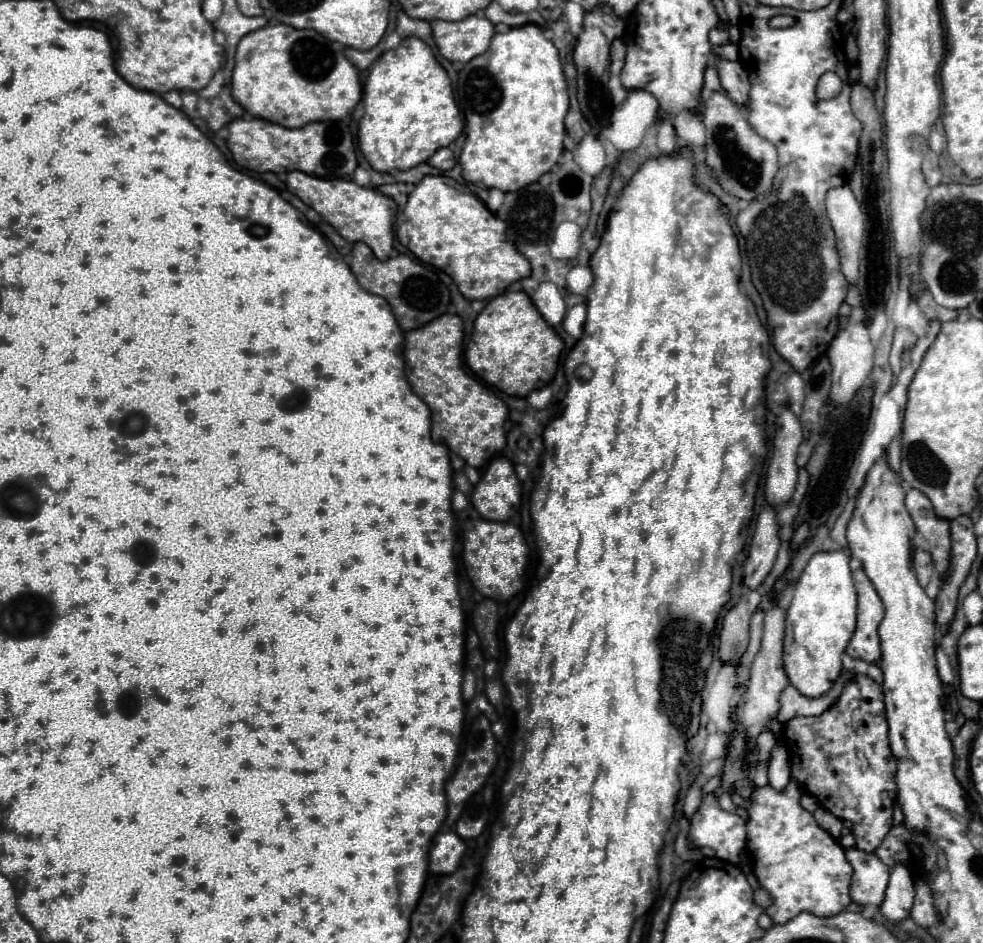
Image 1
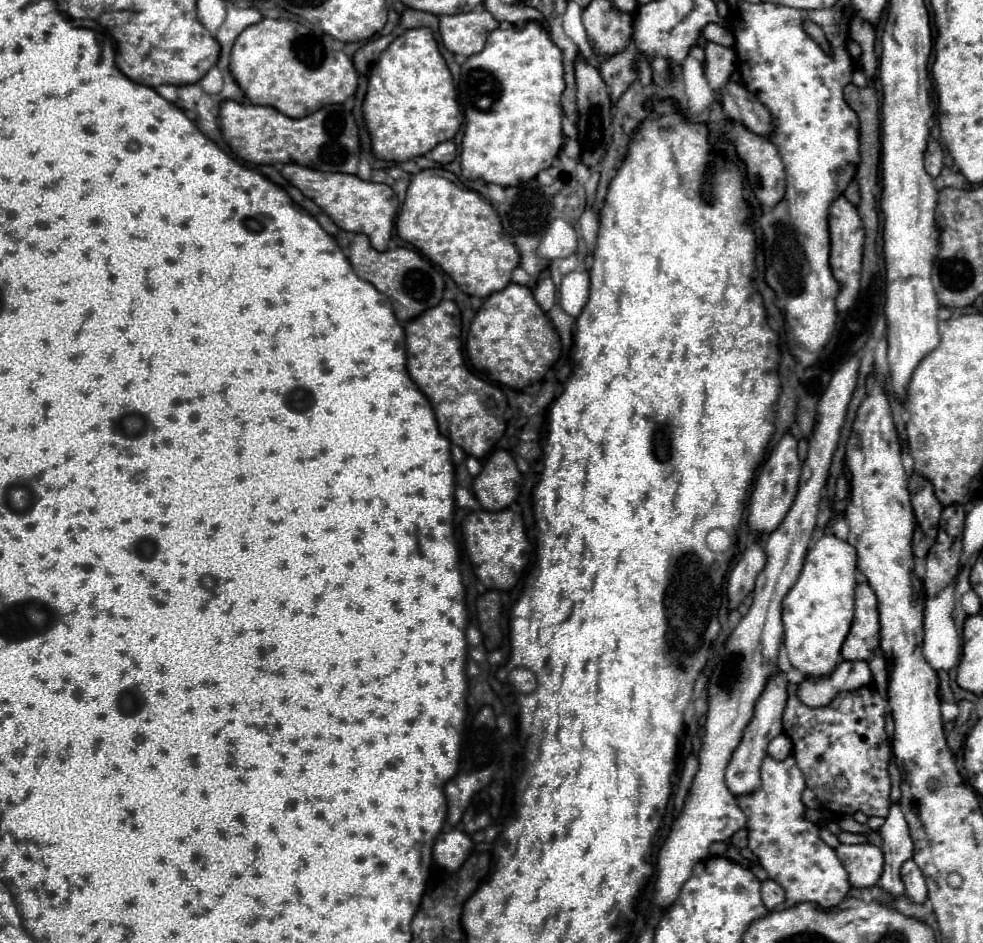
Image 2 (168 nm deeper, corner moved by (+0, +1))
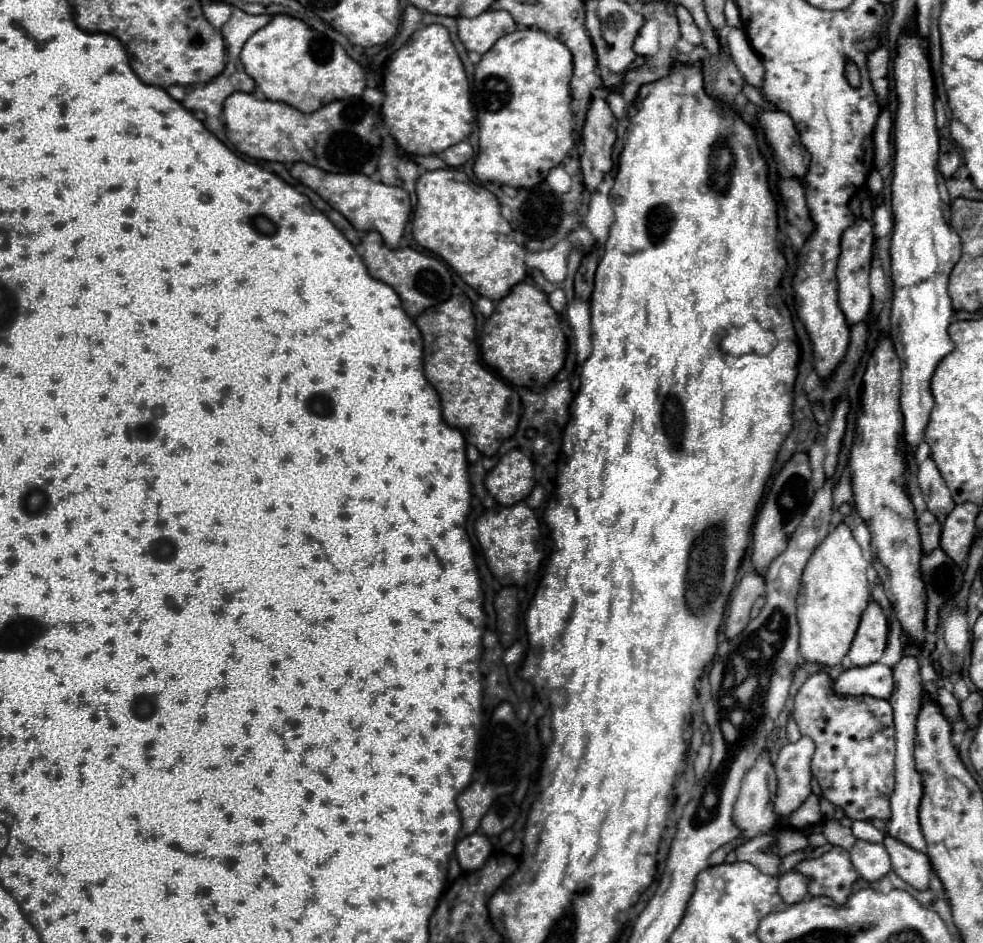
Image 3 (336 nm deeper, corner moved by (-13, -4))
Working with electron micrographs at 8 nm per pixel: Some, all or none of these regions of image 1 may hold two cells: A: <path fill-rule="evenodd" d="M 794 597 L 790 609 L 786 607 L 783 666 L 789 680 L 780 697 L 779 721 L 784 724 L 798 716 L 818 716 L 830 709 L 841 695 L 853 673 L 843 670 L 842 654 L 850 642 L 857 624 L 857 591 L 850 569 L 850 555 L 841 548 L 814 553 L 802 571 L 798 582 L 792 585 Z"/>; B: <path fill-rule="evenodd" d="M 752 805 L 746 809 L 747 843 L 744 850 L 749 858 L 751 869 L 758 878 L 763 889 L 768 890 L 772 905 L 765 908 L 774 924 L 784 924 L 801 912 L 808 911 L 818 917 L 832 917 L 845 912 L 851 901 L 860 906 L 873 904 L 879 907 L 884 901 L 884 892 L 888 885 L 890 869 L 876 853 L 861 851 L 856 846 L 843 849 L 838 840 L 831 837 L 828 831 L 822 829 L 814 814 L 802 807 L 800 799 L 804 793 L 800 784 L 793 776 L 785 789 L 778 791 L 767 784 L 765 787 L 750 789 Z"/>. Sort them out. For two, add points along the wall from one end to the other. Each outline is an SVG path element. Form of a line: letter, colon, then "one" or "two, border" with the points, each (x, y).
A: two, border (843, 670), (825, 692), (813, 698), (800, 693), (789, 684)
B: two, border (845, 850), (845, 859), (852, 870), (849, 882), (849, 894), (852, 900)

